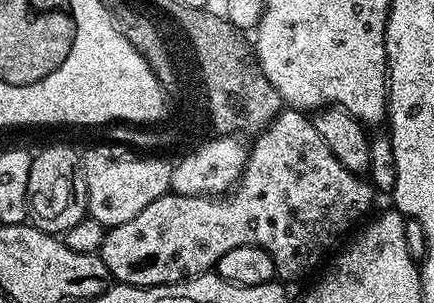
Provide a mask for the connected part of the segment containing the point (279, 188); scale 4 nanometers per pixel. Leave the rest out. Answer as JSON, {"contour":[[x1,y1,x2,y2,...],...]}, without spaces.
{"contour":[[283,108,275,115,270,125,260,129,254,136,256,136,255,143,252,146,250,143,247,150,247,162,243,165,243,172,239,175,239,181,227,193,218,196,204,196,201,194,168,192,157,200,153,200,153,204,145,204,145,208,141,208,141,212,137,212,137,216,133,216,133,220,125,220,125,224,117,224,104,233,97,253,101,260,105,260,105,268,109,268,111,277,116,283,124,286,168,286,170,282,182,282,185,278,195,278,198,274,208,273,214,267,215,262,221,260,221,256,225,256,225,252,229,252,229,248,239,248,241,244,249,244,262,250,268,250,275,265,276,275,280,279,299,278,302,274,309,273,322,260,323,253,362,214,368,213,367,215,370,215,372,213,371,205,374,204,375,198,377,199,375,187,371,185,366,177,349,172,349,168,345,168,345,164,341,164,341,160,337,160,337,156,333,156,333,152,329,152,329,144,325,144,325,140,321,140,321,132,317,132,314,121,306,113,294,108]]}

